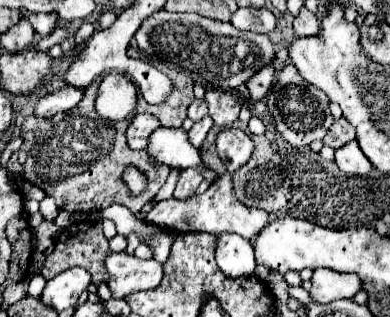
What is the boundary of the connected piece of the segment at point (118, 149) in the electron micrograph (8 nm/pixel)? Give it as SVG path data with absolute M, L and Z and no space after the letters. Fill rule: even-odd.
M108 72L100 75L89 89L85 89L85 97L81 103L71 109L69 115L53 115L49 119L27 117L21 125L21 139L25 133L31 131L35 135L35 145L29 157L23 163L23 179L33 183L35 187L43 189L47 195L55 199L59 209L69 213L81 211L99 211L113 203L125 205L131 213L139 213L141 207L161 189L163 183L152 178L147 181L147 186L139 195L131 195L127 185L121 179L121 173L127 165L135 165L147 175L167 177L169 171L165 167L153 167L145 155L145 151L131 151L125 139L125 127L131 122L131 116L123 121L107 121L101 119L95 111L95 99L101 80Z

